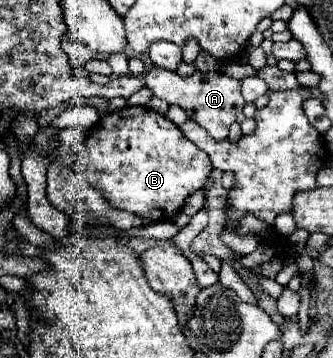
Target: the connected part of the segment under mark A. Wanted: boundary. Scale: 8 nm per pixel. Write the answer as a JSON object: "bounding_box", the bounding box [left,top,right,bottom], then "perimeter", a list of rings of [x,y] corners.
{"bounding_box":[144,66,244,140],"perimeter":[[[152,66],[146,74],[144,74],[146,86],[154,92],[154,96],[166,100],[168,104],[176,104],[180,106],[186,116],[194,122],[198,122],[214,140],[222,140],[228,136],[228,128],[232,122],[236,122],[238,114],[242,114],[244,108],[244,98],[240,92],[240,80],[230,78],[222,72],[200,72],[196,70],[192,76],[182,78],[178,76],[178,72],[160,68],[160,66]]]}

